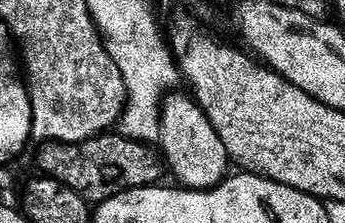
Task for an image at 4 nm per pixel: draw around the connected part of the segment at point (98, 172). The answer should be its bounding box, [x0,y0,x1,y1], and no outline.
[36,133,166,205]

